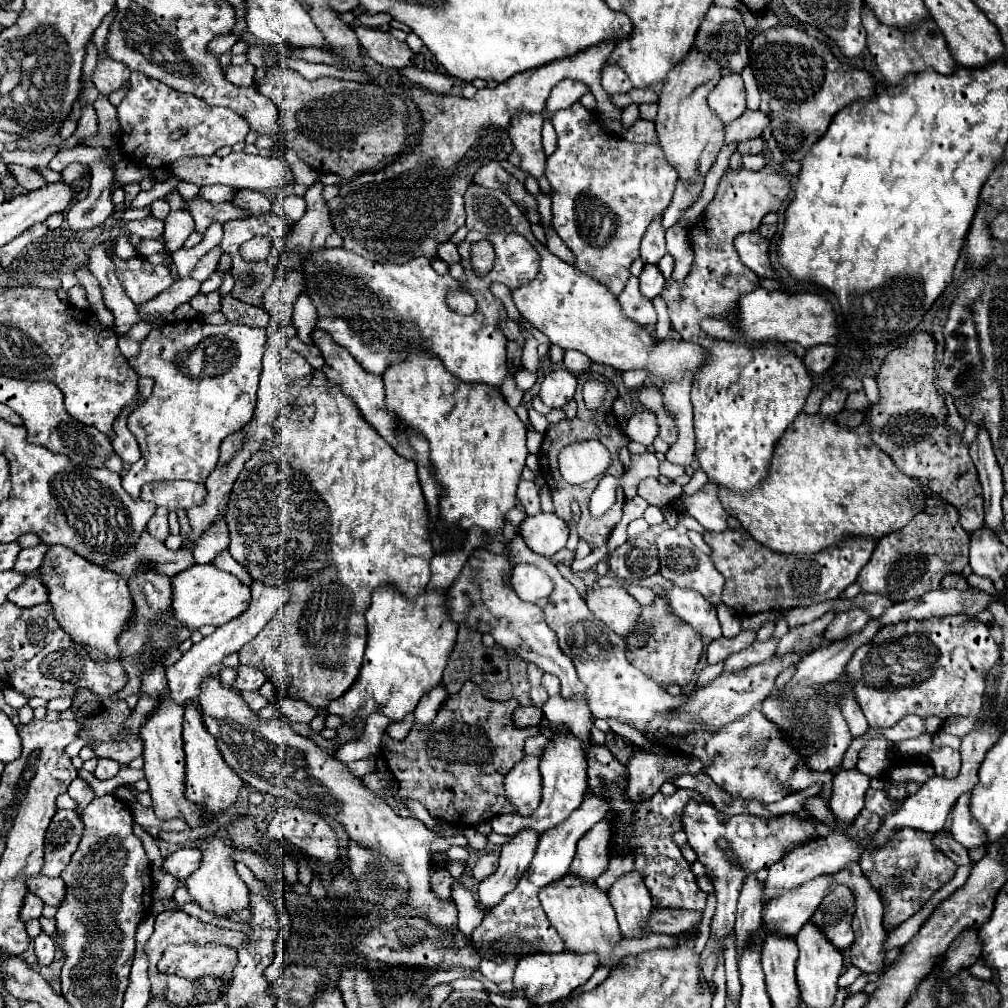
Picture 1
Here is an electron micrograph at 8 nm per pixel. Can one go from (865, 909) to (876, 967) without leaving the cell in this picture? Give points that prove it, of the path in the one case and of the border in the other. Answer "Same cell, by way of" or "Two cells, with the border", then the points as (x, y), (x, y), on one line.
Same cell, by way of (876, 937)

